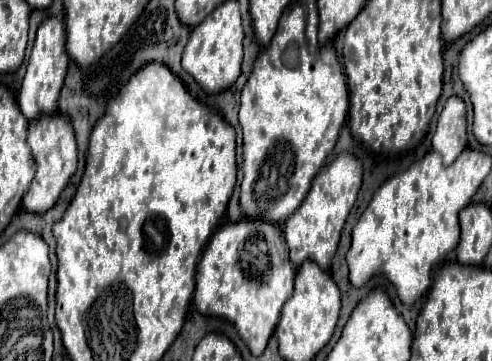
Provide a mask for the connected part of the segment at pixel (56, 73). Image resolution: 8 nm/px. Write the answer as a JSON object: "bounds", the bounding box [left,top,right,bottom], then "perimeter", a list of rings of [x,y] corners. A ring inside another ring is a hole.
{"bounds":[18,16,70,120],"perimeter":[[[50,16],[46,18],[38,32],[36,32],[36,40],[34,40],[34,48],[30,54],[30,62],[18,92],[18,106],[22,110],[22,114],[28,120],[38,118],[40,114],[54,114],[58,108],[58,96],[60,96],[60,88],[64,84],[64,76],[68,70],[70,58],[66,54],[66,28],[64,28],[64,18],[58,16]]]}

